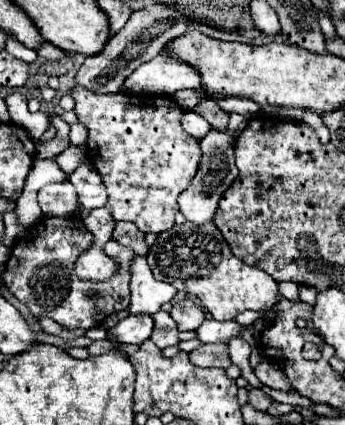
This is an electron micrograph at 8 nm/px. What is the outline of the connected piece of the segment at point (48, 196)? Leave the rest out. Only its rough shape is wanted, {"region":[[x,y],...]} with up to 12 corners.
{"region":[[68,180],[38,190],[45,217],[68,217],[78,206]]}

